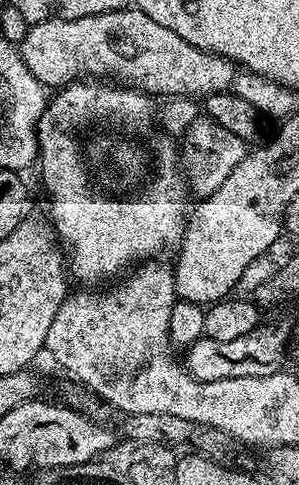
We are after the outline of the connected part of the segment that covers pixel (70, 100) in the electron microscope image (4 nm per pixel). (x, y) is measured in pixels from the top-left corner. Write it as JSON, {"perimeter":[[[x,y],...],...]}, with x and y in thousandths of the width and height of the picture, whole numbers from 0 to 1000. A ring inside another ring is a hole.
{"perimeter":[[[261,167],[181,196],[124,264],[130,346],[164,400],[171,466],[224,520],[241,573],[271,588],[338,588],[348,575],[388,577],[448,546],[535,528],[548,509],[589,511],[615,491],[625,386],[599,359],[599,303],[582,280],[532,260],[515,206],[452,179],[378,167]]]}

